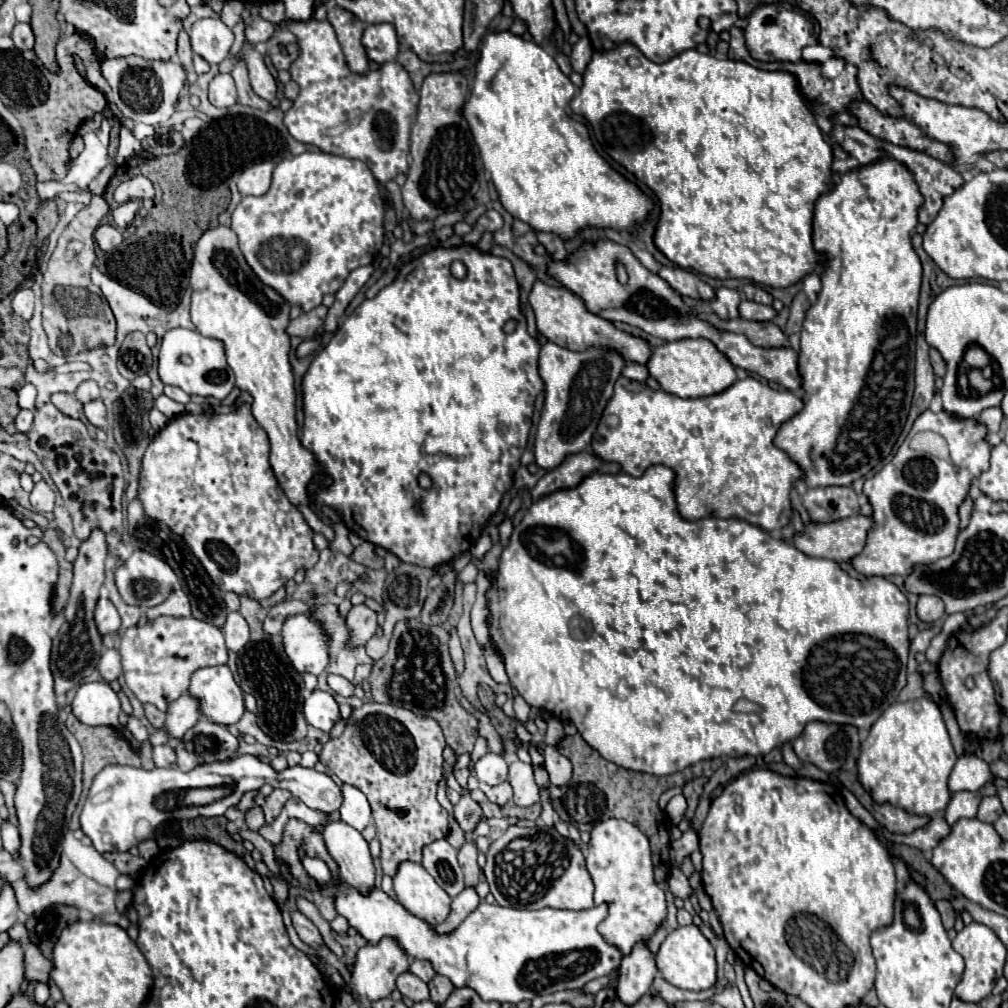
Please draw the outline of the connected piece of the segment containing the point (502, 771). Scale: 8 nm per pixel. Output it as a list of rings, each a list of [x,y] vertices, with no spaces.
[[[487,753],[475,763],[473,773],[481,783],[493,787],[493,785],[499,785],[507,779],[507,763],[501,755]]]

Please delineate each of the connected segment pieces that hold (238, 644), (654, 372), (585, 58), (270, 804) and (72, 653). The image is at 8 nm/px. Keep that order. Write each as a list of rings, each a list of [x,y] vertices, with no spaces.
[[[231,611],[227,615],[223,635],[225,635],[225,641],[227,641],[227,649],[233,651],[233,653],[239,653],[247,645],[247,641],[249,641],[249,625],[243,619],[241,613]]]
[[[679,339],[655,347],[647,361],[647,369],[665,393],[673,393],[677,397],[705,397],[709,393],[719,393],[737,379],[735,367],[707,339]]]
[[[581,37],[581,39],[573,45],[571,55],[569,55],[569,61],[571,61],[571,65],[573,65],[573,71],[583,73],[583,71],[585,71],[585,65],[589,63],[589,57],[591,57],[591,55],[593,55],[593,47],[591,47],[589,39],[587,39],[587,37]]]
[[[273,789],[273,793],[267,797],[267,803],[265,803],[265,823],[271,825],[275,821],[275,817],[281,813],[283,805],[291,799],[293,795],[287,791],[287,789]]]
[[[95,527],[91,535],[79,545],[79,555],[73,563],[73,583],[69,589],[69,599],[65,603],[63,615],[65,621],[53,639],[53,651],[51,651],[51,671],[55,677],[55,693],[67,693],[69,689],[81,685],[83,679],[87,679],[101,657],[103,643],[101,635],[93,621],[93,611],[99,599],[99,589],[105,581],[105,555],[107,555],[107,541],[105,531]]]

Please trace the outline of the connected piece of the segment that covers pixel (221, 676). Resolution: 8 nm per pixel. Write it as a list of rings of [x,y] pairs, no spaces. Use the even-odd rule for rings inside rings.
[[[227,665],[205,667],[193,673],[187,693],[197,699],[201,715],[217,725],[235,725],[245,713],[243,691]]]

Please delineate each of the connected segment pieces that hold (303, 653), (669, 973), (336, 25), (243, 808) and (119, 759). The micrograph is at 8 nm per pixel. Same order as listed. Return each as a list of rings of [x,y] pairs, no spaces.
[[[307,615],[287,619],[283,625],[283,643],[297,671],[319,675],[325,669],[329,651],[325,647],[325,635],[321,633],[317,621],[309,619]]]
[[[691,923],[687,927],[677,927],[661,943],[661,949],[657,953],[657,969],[665,981],[669,981],[679,989],[689,989],[689,991],[711,989],[717,981],[715,949],[697,925]]]
[[[337,5],[327,11],[327,19],[337,33],[337,39],[343,47],[349,69],[353,69],[355,73],[365,73],[369,69],[367,53],[361,43],[365,23],[361,19],[357,19],[353,13],[349,13],[347,9],[341,9]]]
[[[251,789],[251,791],[247,791],[243,797],[241,797],[241,801],[235,805],[241,813],[247,813],[249,809],[253,809],[253,807],[261,807],[265,803],[265,799],[263,797],[259,797],[259,791],[257,789]]]
[[[69,715],[69,729],[75,729],[79,745],[83,747],[83,783],[91,783],[93,777],[111,763],[141,767],[139,755],[131,749],[127,739],[113,727],[89,727],[75,715]]]

